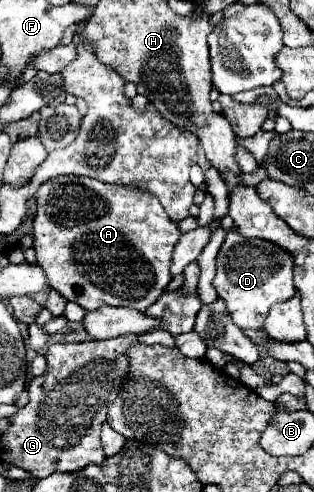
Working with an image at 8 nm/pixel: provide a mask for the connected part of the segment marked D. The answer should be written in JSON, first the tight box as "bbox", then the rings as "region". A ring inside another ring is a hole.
{"bbox":[214,231,296,331],"region":[[[230,231],[216,257],[216,271],[214,287],[218,295],[224,297],[234,323],[244,331],[262,329],[268,309],[296,295],[296,285],[292,279],[294,257],[272,241],[246,239],[240,233]]]}

